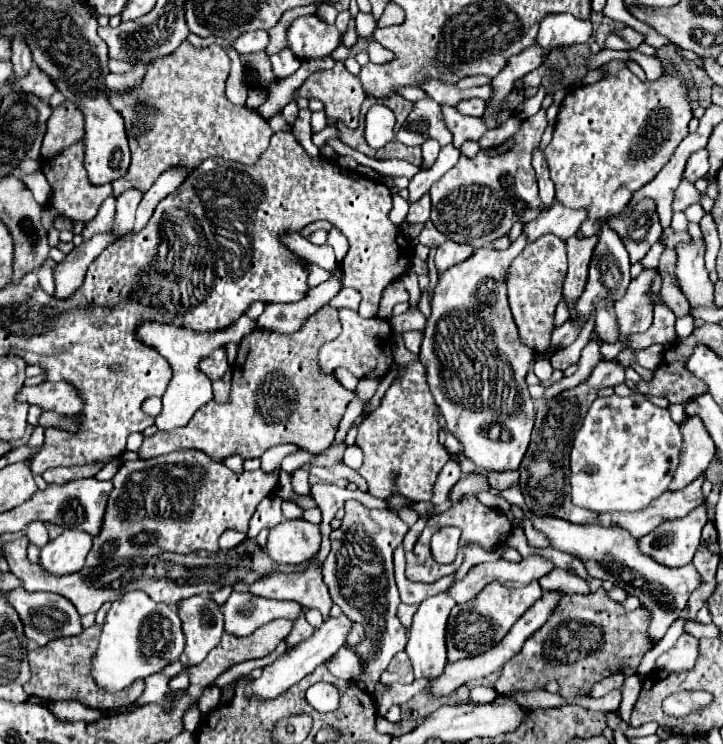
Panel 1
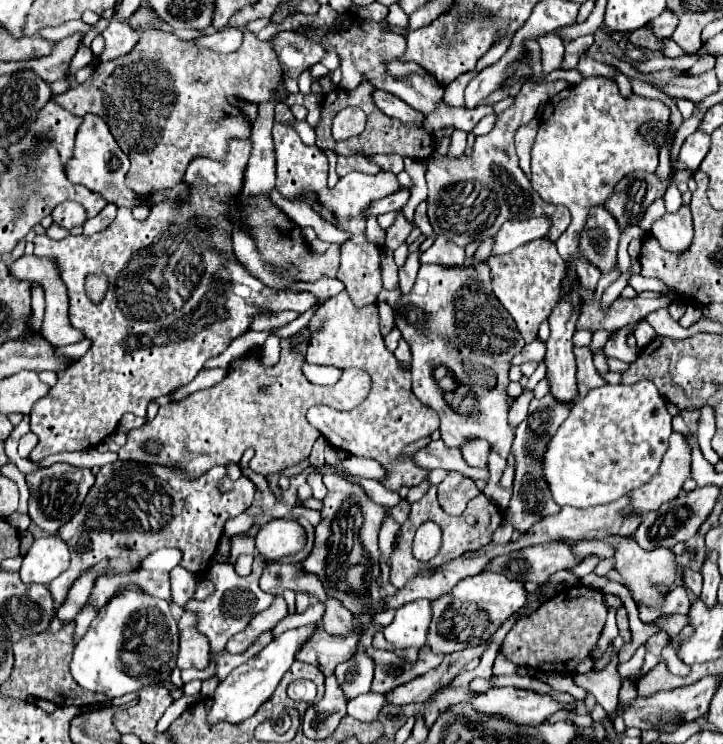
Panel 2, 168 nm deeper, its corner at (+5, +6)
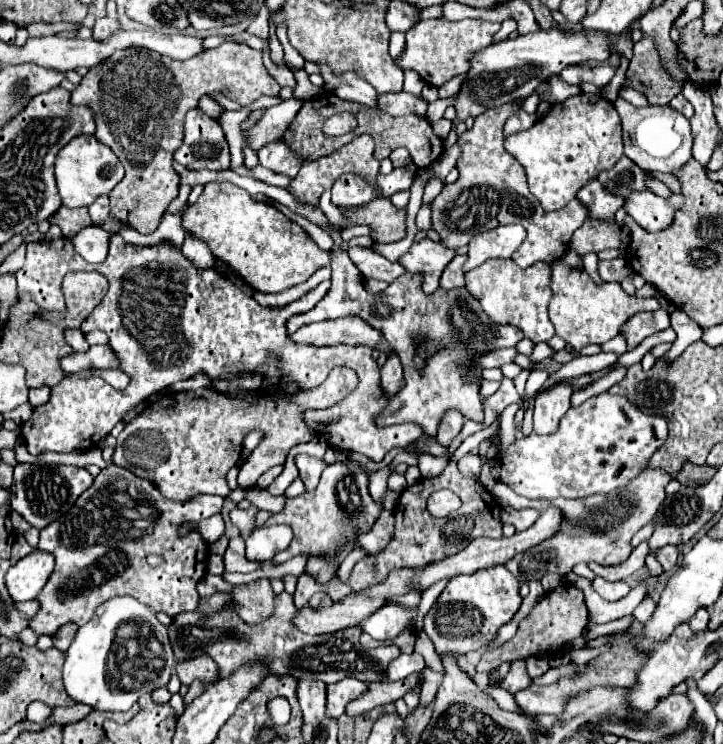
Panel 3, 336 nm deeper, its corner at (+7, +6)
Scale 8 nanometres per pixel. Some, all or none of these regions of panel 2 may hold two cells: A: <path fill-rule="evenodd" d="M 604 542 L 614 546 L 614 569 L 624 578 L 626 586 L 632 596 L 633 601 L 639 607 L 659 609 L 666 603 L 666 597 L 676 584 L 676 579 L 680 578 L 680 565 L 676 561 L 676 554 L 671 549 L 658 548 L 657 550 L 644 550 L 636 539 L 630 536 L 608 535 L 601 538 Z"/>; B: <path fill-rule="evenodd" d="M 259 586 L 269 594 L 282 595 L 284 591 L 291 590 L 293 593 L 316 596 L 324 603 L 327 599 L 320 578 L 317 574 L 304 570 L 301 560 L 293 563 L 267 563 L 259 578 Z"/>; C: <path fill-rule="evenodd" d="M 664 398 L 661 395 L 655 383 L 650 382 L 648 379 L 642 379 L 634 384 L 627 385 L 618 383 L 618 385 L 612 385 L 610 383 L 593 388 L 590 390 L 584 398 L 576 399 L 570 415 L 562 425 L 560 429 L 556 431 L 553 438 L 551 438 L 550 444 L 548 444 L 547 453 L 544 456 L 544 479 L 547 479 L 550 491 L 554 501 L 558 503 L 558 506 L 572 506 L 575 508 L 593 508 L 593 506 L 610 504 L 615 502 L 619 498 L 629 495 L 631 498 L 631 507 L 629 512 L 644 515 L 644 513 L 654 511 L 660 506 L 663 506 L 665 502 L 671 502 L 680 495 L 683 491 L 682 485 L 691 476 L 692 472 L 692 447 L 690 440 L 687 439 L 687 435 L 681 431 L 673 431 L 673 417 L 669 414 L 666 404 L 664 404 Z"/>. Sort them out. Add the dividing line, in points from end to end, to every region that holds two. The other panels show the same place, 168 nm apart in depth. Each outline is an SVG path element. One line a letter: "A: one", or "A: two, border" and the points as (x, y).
A: one
B: one
C: two, border (673, 431), (669, 435), (668, 447), (651, 480), (628, 494)

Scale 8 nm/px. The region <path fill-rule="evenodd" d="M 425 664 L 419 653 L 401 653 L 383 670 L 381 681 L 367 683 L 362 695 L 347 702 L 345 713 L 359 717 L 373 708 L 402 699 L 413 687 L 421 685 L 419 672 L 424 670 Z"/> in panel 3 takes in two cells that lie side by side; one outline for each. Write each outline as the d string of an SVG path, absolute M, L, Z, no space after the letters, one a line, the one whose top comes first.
M413 652L412 654L401 653L399 657L392 660L390 664L383 670L383 676L387 680L397 681L407 678L407 676L419 673L425 667L423 656L419 653Z
M414 673L403 680L389 681L383 678L381 681L369 682L362 695L347 702L345 713L348 716L359 717L364 712L373 710L383 704L394 703L402 699L408 691L416 685L421 685L420 673Z

